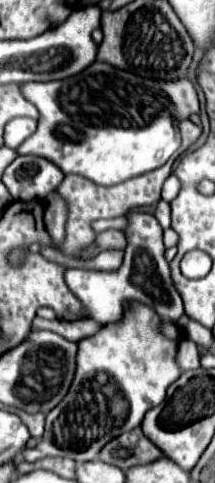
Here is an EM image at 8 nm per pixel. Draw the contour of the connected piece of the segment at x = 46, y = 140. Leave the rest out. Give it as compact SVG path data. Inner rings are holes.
M95 61L79 75L63 81L25 83L21 85L21 93L25 93L25 99L29 99L37 107L41 119L39 129L17 149L17 153L45 157L61 167L63 173L83 175L93 183L105 187L123 183L135 175L143 175L161 167L181 145L179 119L183 121L189 119L193 113L199 113L195 83L187 75L177 81L161 81L141 77L101 61Z

